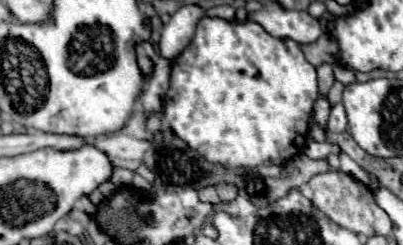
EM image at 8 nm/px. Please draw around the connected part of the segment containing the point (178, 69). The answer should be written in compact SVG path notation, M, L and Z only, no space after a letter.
M206 16L198 22L190 46L172 60L172 80L164 100L164 118L178 138L212 164L222 164L226 168L254 168L262 164L284 166L302 150L302 142L306 142L316 98L316 68L304 58L294 40L274 38L250 18L240 22Z

